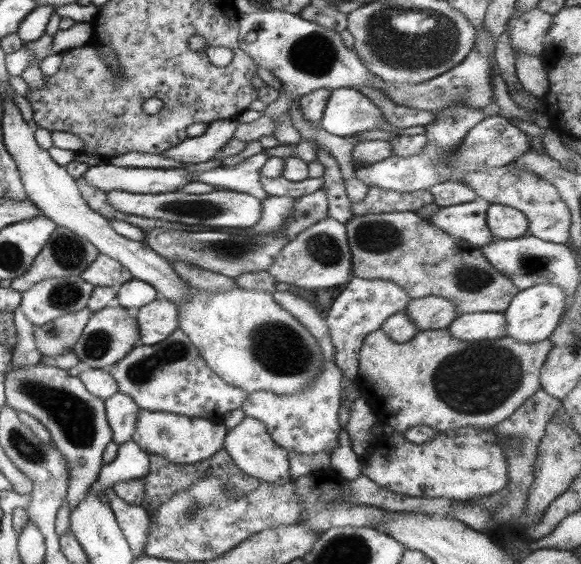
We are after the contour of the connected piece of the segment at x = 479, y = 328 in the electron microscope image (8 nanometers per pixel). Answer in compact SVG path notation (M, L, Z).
M471 312L460 314L446 327L446 331L461 342L494 340L504 337L504 315L499 312Z

